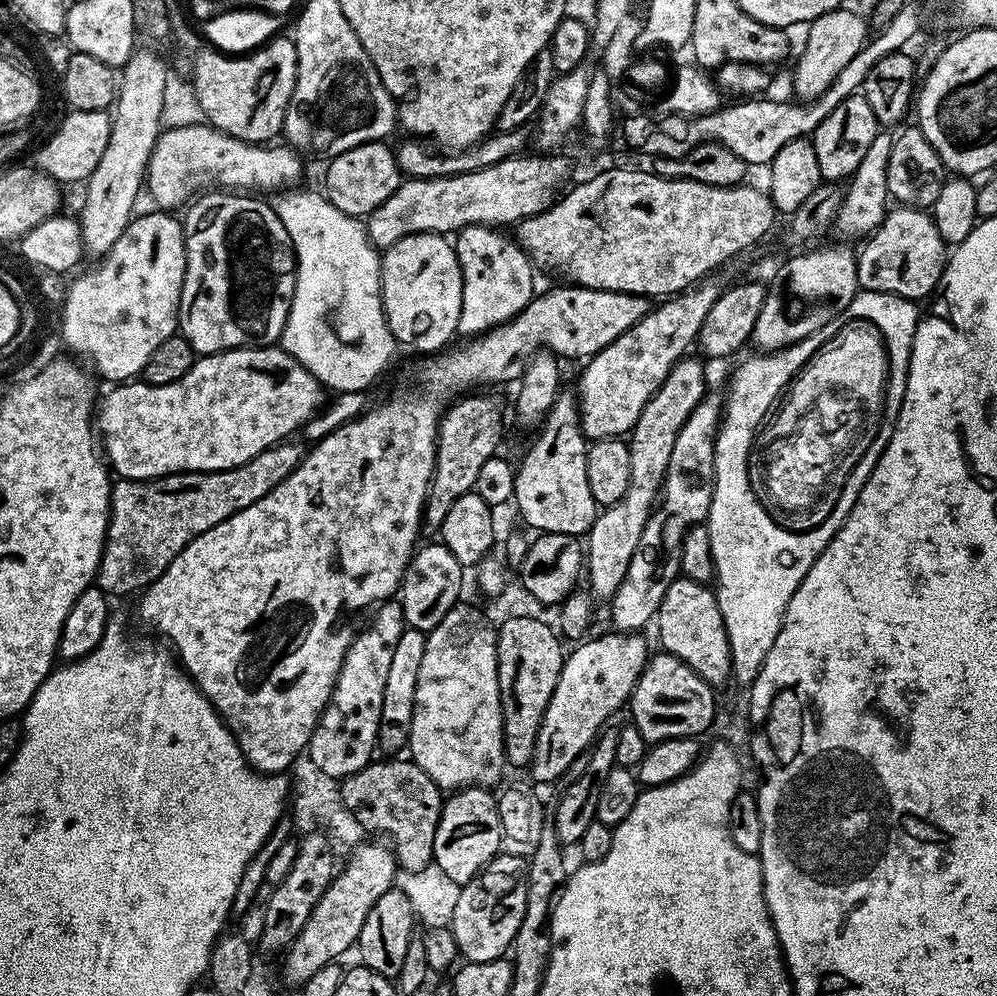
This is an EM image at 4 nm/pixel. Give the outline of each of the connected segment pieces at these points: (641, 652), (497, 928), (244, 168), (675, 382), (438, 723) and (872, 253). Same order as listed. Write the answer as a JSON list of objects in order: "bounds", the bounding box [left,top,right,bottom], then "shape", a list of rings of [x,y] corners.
[{"bounds":[530,630,650,785],"shape":[[[608,630],[605,636],[577,643],[573,647],[577,648],[565,655],[562,674],[546,706],[532,755],[530,773],[537,785],[559,781],[571,763],[591,749],[598,733],[611,721],[608,719],[629,703],[650,655],[642,637],[635,632]]]},{"bounds":[450,854,526,964],"shape":[[[497,854],[469,884],[461,887],[458,894],[458,904],[454,906],[450,927],[452,937],[456,940],[456,951],[467,963],[477,964],[478,962],[501,959],[513,947],[516,931],[522,926],[523,914],[526,912],[525,869],[526,864],[521,857]]]},{"bounds":[147,122,304,210],"shape":[[[204,122],[161,131],[152,157],[148,159],[147,195],[148,192],[152,195],[157,209],[176,210],[172,208],[187,205],[201,190],[213,186],[224,190],[247,190],[252,194],[272,194],[285,186],[295,185],[292,183],[304,172],[301,157],[287,146],[272,147],[276,146],[250,144],[247,140],[228,136]]]},{"bounds":[586,359,706,598],"shape":[[[688,359],[676,361],[666,382],[662,382],[650,402],[642,406],[642,414],[638,414],[638,422],[633,426],[628,440],[630,486],[626,486],[626,494],[622,494],[618,502],[607,505],[597,515],[586,534],[586,580],[588,576],[587,587],[593,597],[611,598],[622,578],[626,578],[626,570],[630,570],[630,558],[634,558],[634,550],[638,550],[638,538],[642,538],[642,530],[652,517],[654,501],[664,487],[666,466],[670,466],[670,454],[674,450],[674,438],[678,438],[678,430],[686,426],[686,418],[690,418],[692,411],[706,395],[705,361]]]},{"bounds":[406,602,506,790],"shape":[[[457,602],[446,614],[446,618],[442,618],[442,622],[438,622],[438,626],[434,626],[434,630],[427,633],[424,637],[422,666],[418,666],[418,686],[414,690],[414,714],[410,722],[408,743],[406,745],[407,751],[409,753],[412,751],[410,753],[412,763],[417,764],[441,790],[459,790],[469,786],[491,789],[493,787],[492,784],[499,782],[500,775],[503,774],[504,768],[506,769],[504,758],[504,719],[502,718],[502,706],[500,705],[498,654],[496,653],[496,633],[498,628],[495,623],[492,625],[474,605],[464,603]]]},{"bounds":[856,207,946,302],"shape":[[[893,207],[863,244],[864,249],[859,249],[856,257],[858,282],[863,291],[892,292],[913,302],[920,302],[923,296],[931,297],[937,291],[946,263],[946,245],[927,211]]]}]

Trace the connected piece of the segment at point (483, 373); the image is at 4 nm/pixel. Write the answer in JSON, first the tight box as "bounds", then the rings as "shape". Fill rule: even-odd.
{"bounds":[139,287,650,773],"shape":[[[568,287],[572,288],[552,288],[549,292],[542,293],[541,296],[540,293],[533,295],[532,301],[513,320],[491,328],[479,338],[469,339],[465,343],[468,344],[465,348],[449,347],[447,350],[425,355],[421,359],[424,361],[414,365],[412,373],[381,404],[373,403],[356,419],[338,426],[330,434],[315,441],[311,445],[312,448],[309,447],[305,451],[304,461],[297,466],[294,474],[290,474],[290,478],[278,482],[278,486],[274,486],[274,490],[270,490],[270,494],[258,498],[258,502],[246,506],[246,510],[238,510],[230,518],[218,522],[218,526],[206,530],[206,534],[190,541],[178,554],[178,558],[174,558],[174,562],[170,562],[170,566],[166,566],[162,575],[143,589],[142,595],[139,597],[139,599],[141,598],[141,618],[152,620],[153,626],[165,636],[163,639],[174,649],[184,671],[192,677],[200,693],[216,707],[217,714],[232,729],[242,754],[257,772],[287,773],[291,769],[294,758],[298,757],[300,751],[307,749],[308,739],[312,737],[322,710],[327,706],[330,694],[334,690],[338,670],[342,666],[350,643],[347,635],[345,637],[336,636],[336,619],[339,618],[340,611],[348,607],[360,608],[363,606],[364,600],[383,602],[397,595],[400,582],[404,578],[404,571],[408,569],[408,564],[412,561],[412,554],[418,547],[416,539],[419,538],[420,532],[422,533],[424,506],[428,499],[428,488],[432,484],[432,472],[436,468],[436,434],[440,430],[440,417],[444,415],[453,399],[452,391],[457,388],[460,394],[464,394],[475,389],[472,388],[475,384],[500,384],[503,380],[519,381],[520,377],[524,375],[524,367],[528,365],[530,358],[541,350],[554,352],[560,358],[569,356],[572,360],[581,359],[580,361],[597,356],[603,348],[610,346],[610,342],[614,342],[619,336],[626,334],[626,330],[633,328],[650,311],[650,300],[647,296],[635,296],[625,292],[611,292],[597,288]]]}

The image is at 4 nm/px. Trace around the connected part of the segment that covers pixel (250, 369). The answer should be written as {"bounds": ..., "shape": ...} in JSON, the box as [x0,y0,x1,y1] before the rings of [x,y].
{"bounds":[98,346,326,480],"shape":[[[257,346],[255,348],[231,348],[228,352],[215,352],[212,356],[200,356],[192,368],[182,378],[169,384],[146,384],[143,382],[120,382],[108,397],[98,404],[98,432],[104,435],[104,448],[108,451],[107,463],[117,477],[125,480],[159,480],[162,476],[174,476],[178,472],[221,472],[227,468],[237,468],[262,450],[273,448],[287,441],[291,432],[299,433],[304,425],[320,411],[326,400],[325,389],[299,362],[279,346]]]}

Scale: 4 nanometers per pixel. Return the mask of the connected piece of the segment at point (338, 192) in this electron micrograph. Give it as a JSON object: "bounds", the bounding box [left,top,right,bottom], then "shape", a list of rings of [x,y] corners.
{"bounds":[322,140,402,218],"shape":[[[378,140],[366,142],[327,161],[328,169],[324,172],[322,192],[329,202],[338,206],[338,210],[342,210],[342,214],[367,218],[398,190],[402,173],[395,151],[391,147],[388,149],[386,145],[387,143]]]}

